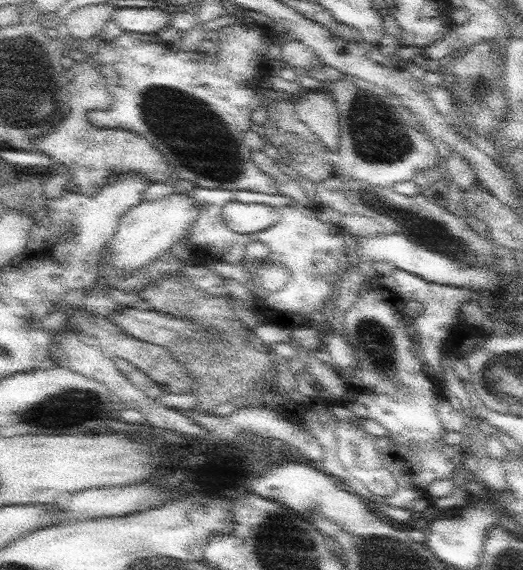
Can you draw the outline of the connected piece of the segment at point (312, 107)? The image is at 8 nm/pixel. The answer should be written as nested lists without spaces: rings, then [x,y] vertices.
[[[307,90],[296,96],[295,111],[320,137],[324,146],[336,155],[340,142],[339,112],[336,99],[328,92]]]

